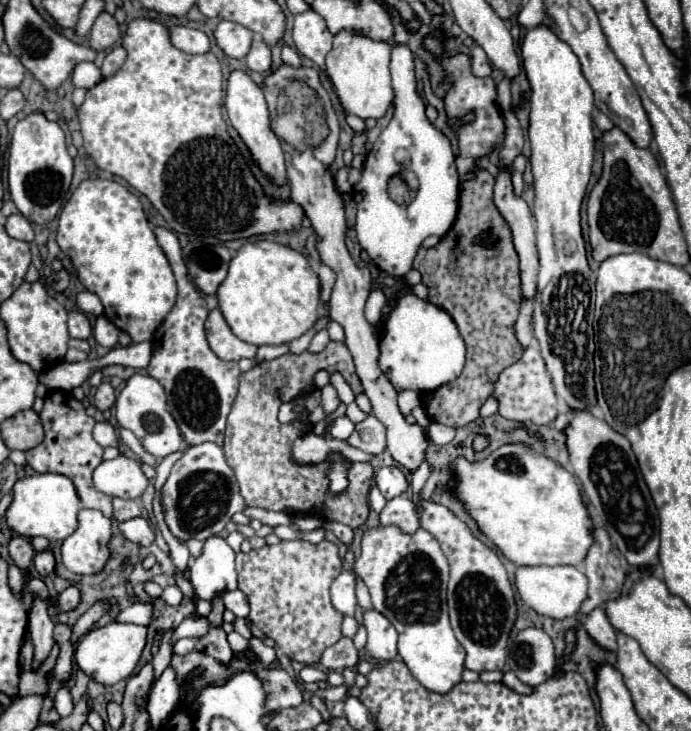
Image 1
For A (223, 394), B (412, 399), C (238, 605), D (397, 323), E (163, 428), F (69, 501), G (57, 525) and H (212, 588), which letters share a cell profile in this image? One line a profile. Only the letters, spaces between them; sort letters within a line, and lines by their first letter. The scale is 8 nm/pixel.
A
B
C
D
E
F G
H

